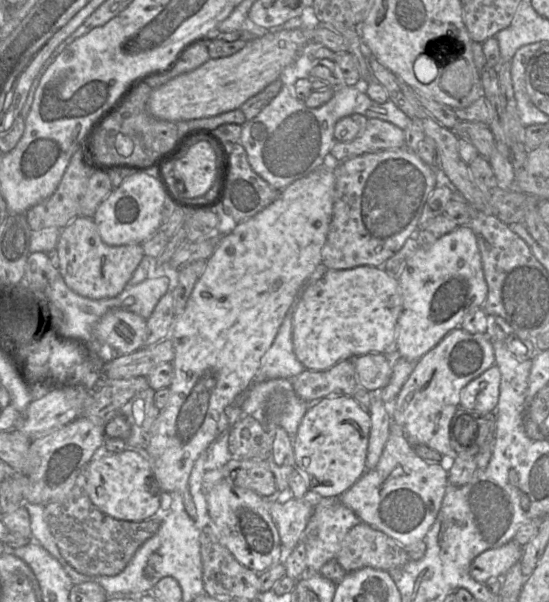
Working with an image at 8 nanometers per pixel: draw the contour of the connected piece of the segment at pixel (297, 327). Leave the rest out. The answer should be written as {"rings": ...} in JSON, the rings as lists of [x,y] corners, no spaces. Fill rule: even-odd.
{"rings":[[[358,266],[352,269],[328,270],[320,279],[307,286],[301,296],[294,303],[292,340],[296,358],[309,371],[325,371],[340,361],[353,360],[354,358],[369,354],[384,354],[392,350],[396,342],[396,327],[402,312],[402,291],[397,277],[388,274],[382,267]]]}

